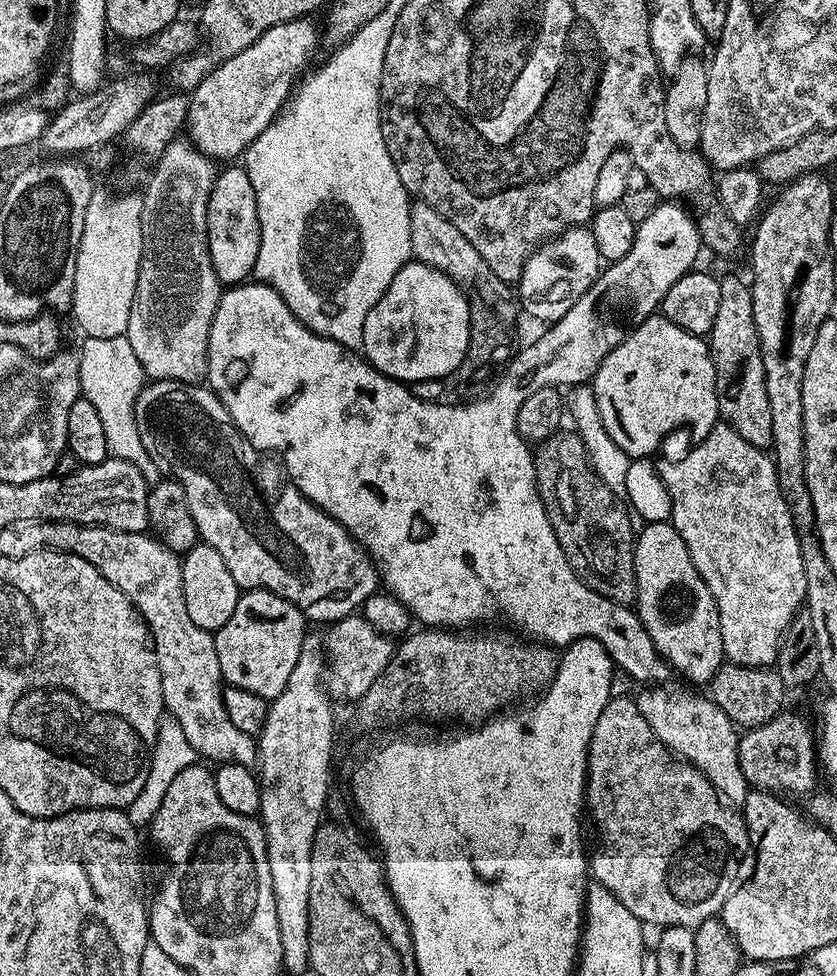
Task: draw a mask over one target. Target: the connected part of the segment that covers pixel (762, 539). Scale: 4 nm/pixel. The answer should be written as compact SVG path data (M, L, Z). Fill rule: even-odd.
M718 422L710 430L710 434L706 434L706 438L696 440L693 443L682 462L665 463L660 468L660 477L666 482L672 499L670 523L676 527L678 534L682 534L682 542L686 542L686 550L690 550L690 558L694 562L698 574L702 574L702 582L706 582L706 586L718 606L718 622L720 623L725 657L733 664L741 664L751 668L766 668L775 665L776 655L780 649L780 639L784 637L786 626L790 626L790 622L796 617L797 612L805 607L804 595L806 594L806 574L802 570L800 533L797 532L792 521L784 492L778 486L775 459L765 449L750 446L750 442L746 442L746 438L742 438L742 434L738 434L728 424Z

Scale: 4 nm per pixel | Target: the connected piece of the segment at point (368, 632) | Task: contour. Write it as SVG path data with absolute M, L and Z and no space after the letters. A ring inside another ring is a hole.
M353 614L336 621L327 629L324 636L324 654L326 657L326 671L324 687L333 701L352 700L359 702L374 686L374 682L388 665L391 664L394 655L394 644L389 637L380 632L370 622L366 622L363 615Z

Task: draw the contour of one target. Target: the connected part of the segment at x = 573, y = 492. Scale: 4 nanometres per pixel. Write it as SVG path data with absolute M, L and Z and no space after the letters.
M560 430L549 436L534 452L536 489L540 492L540 500L550 518L550 526L562 546L562 554L566 554L570 566L585 587L602 594L607 600L613 600L615 604L631 605L636 599L636 571L632 561L633 517L630 515L625 501L612 492L610 486L606 486L606 482L602 482L593 460L588 457L588 451L582 438L576 435L575 431L564 431Z

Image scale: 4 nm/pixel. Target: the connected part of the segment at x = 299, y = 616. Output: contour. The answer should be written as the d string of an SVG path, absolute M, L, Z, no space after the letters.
M254 588L241 595L238 606L234 606L234 614L230 614L230 622L215 632L216 649L218 650L218 666L225 685L242 690L250 690L250 694L258 694L263 700L277 700L286 690L286 682L290 682L290 673L298 666L298 654L302 650L302 642L306 635L304 615L286 598L278 598L270 590Z

